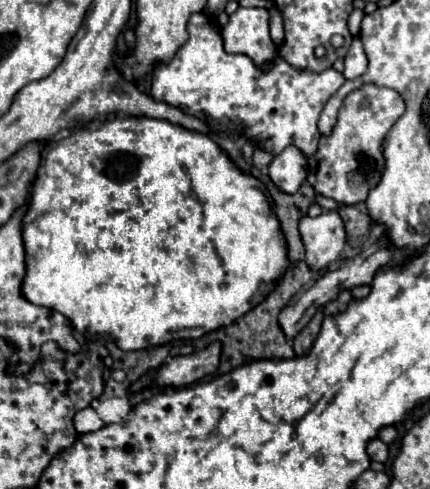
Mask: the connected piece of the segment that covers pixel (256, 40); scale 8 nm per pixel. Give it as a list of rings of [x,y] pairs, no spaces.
[[[238,8],[222,28],[222,38],[226,52],[250,56],[260,70],[272,68],[278,56],[268,32],[266,8]]]

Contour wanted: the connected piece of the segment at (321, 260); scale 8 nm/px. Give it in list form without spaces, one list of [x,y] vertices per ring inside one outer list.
[[[338,210],[300,220],[300,236],[306,246],[306,262],[312,270],[324,270],[336,262],[346,244],[346,230]]]

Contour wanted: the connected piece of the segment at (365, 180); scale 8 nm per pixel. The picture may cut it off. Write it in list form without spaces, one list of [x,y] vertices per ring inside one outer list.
[[[364,84],[350,92],[338,112],[336,126],[330,134],[320,138],[318,150],[308,158],[308,182],[314,190],[346,206],[364,202],[384,172],[382,142],[402,114],[404,100],[396,90]]]

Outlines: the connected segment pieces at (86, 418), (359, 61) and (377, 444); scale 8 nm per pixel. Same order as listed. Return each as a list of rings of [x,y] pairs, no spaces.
[[[88,406],[74,416],[74,426],[76,426],[78,434],[88,434],[88,432],[100,430],[104,426],[104,420],[96,414],[96,410],[92,406]]]
[[[356,36],[354,42],[352,42],[352,46],[350,46],[350,50],[348,50],[348,54],[346,54],[344,76],[346,76],[348,80],[358,78],[358,76],[362,76],[362,74],[366,72],[366,68],[368,68],[368,58],[366,58],[366,52],[364,52],[364,48],[362,48],[360,38]]]
[[[374,438],[368,444],[368,456],[376,462],[388,462],[388,446],[380,438]]]

